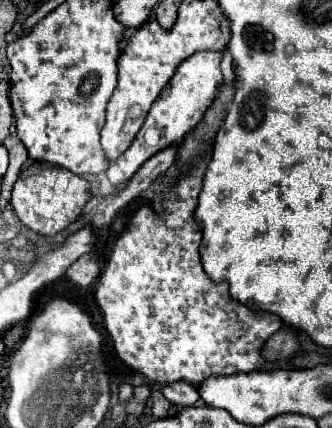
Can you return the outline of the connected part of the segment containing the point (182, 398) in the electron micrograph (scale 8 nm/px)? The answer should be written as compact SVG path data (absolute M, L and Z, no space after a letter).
M179 380L179 382L171 382L163 388L163 396L171 402L171 404L177 404L177 406L193 406L197 404L199 400L199 394L197 394L197 388L193 388L191 384Z

